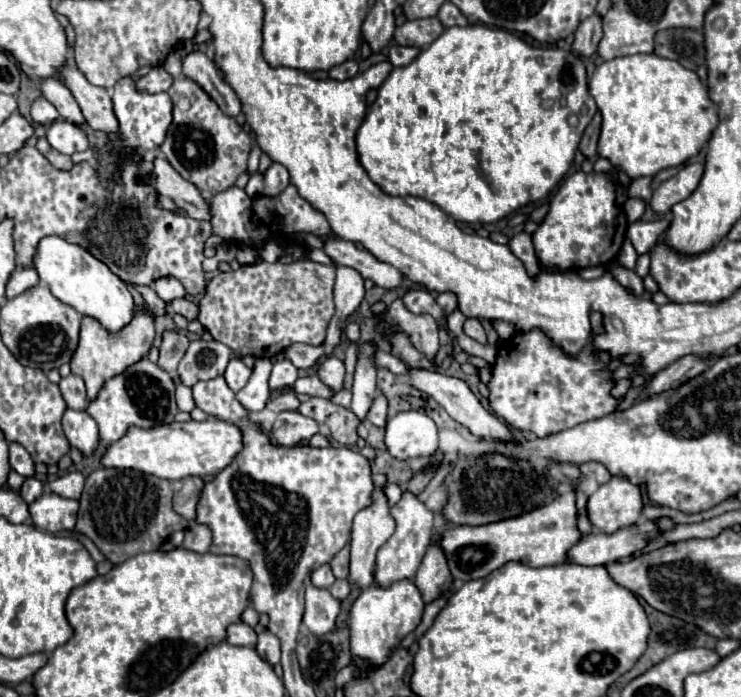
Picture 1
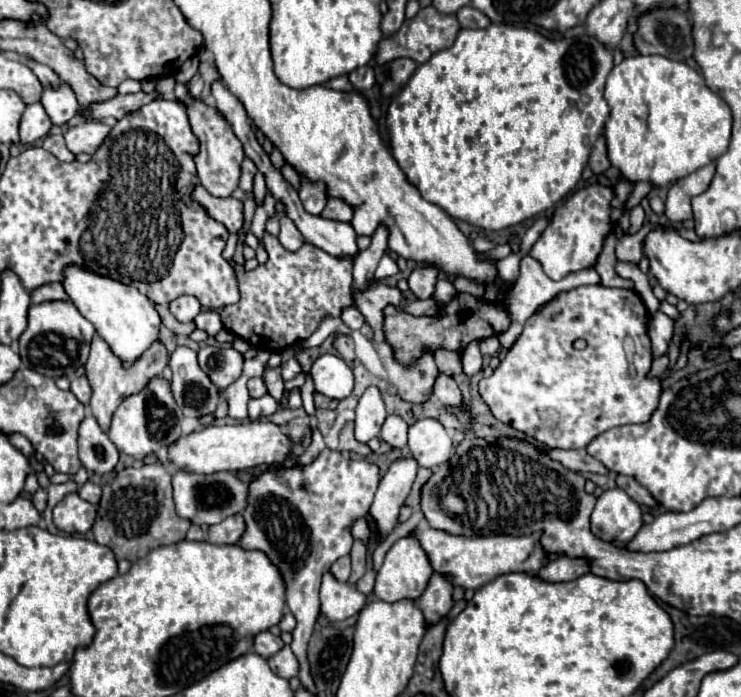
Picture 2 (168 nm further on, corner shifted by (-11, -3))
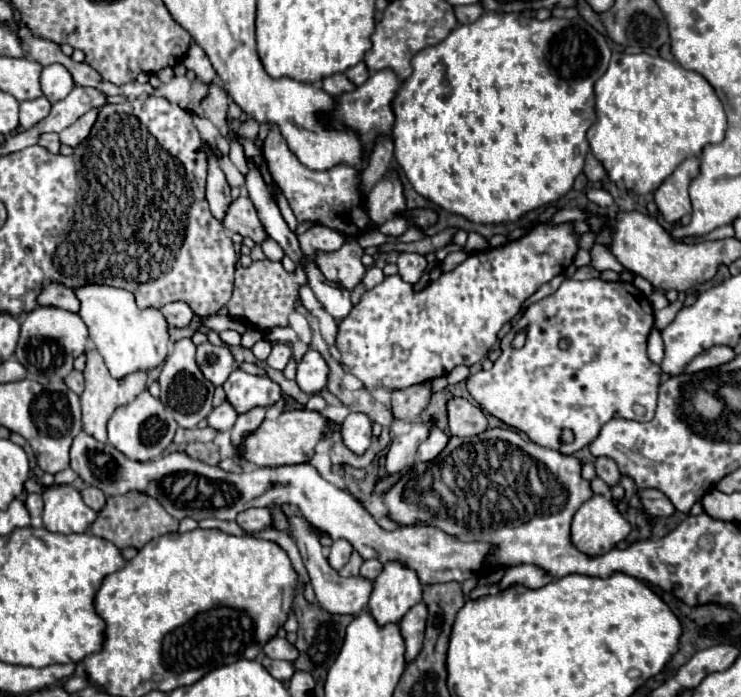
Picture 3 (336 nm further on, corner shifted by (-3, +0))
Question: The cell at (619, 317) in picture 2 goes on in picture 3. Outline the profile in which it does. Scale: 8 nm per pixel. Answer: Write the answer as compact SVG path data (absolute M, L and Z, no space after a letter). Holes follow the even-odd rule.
M565 279L553 295L527 307L521 321L501 339L501 357L489 371L469 375L467 389L487 413L501 419L509 427L523 431L533 443L571 455L589 445L599 435L601 427L613 417L651 421L655 415L661 367L651 363L647 357L647 337L651 329L653 307L633 283L613 283L603 279ZM519 331L525 331L527 339L521 349L513 349L511 341ZM563 337L569 341L567 349L559 347L559 341ZM561 429L573 429L575 441L561 445Z

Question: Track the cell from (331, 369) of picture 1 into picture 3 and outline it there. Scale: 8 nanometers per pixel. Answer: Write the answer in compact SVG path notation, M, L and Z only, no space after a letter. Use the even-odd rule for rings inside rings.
M309 349L303 359L297 363L297 385L301 387L301 391L305 393L319 393L325 385L327 385L327 373L329 373L329 367L325 363L325 359Z

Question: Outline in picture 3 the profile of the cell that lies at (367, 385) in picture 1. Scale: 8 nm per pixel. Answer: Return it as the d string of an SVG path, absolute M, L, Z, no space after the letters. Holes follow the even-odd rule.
M351 413L343 423L341 437L347 449L363 455L371 445L371 419L363 413Z

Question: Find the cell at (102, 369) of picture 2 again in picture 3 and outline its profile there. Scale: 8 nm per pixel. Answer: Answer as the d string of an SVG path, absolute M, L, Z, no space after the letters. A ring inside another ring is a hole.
M89 349L85 351L87 355L87 367L85 367L85 391L81 393L81 411L83 411L83 431L91 437L95 437L97 441L105 443L107 441L107 421L111 419L111 413L121 407L131 403L141 391L145 391L145 381L147 381L147 373L137 371L131 373L123 379L113 379L107 373L107 367L103 363L103 357L97 353L97 349Z

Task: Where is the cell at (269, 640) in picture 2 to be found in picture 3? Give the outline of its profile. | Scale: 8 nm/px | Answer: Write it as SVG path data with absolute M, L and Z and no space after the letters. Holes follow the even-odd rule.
M273 637L263 647L263 653L271 659L281 659L281 661L289 661L289 663L295 663L295 657L299 657L299 651L295 649L295 645L291 645L287 639L279 639L279 637Z

